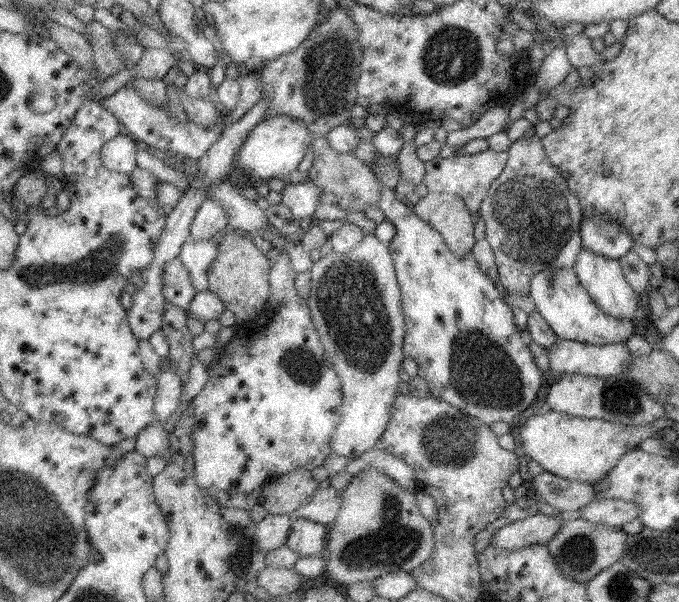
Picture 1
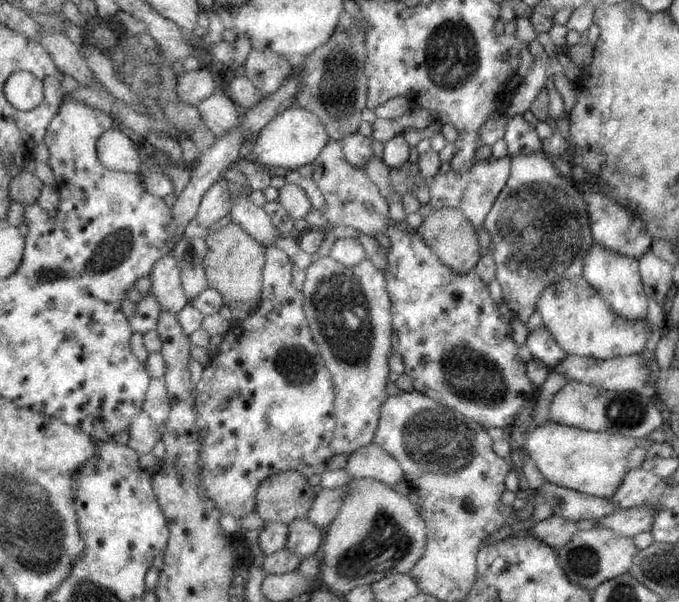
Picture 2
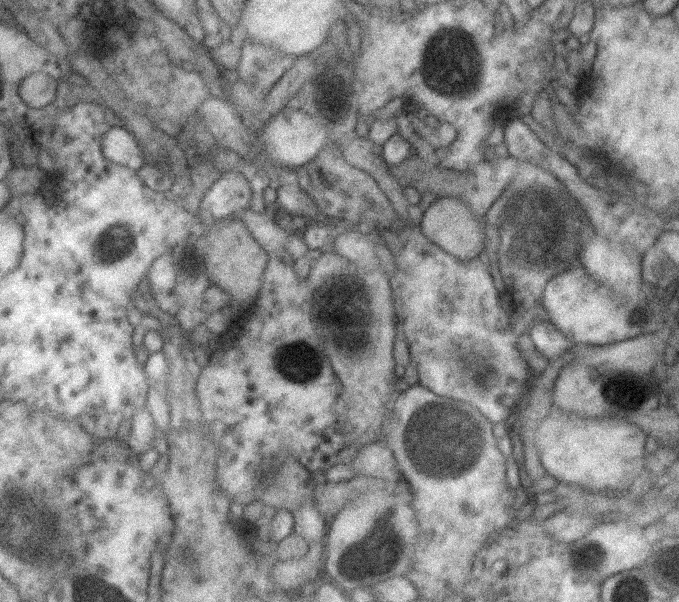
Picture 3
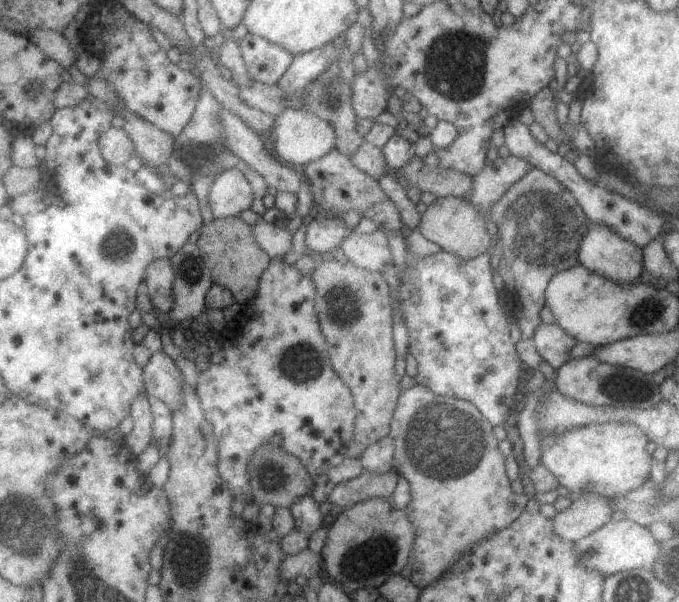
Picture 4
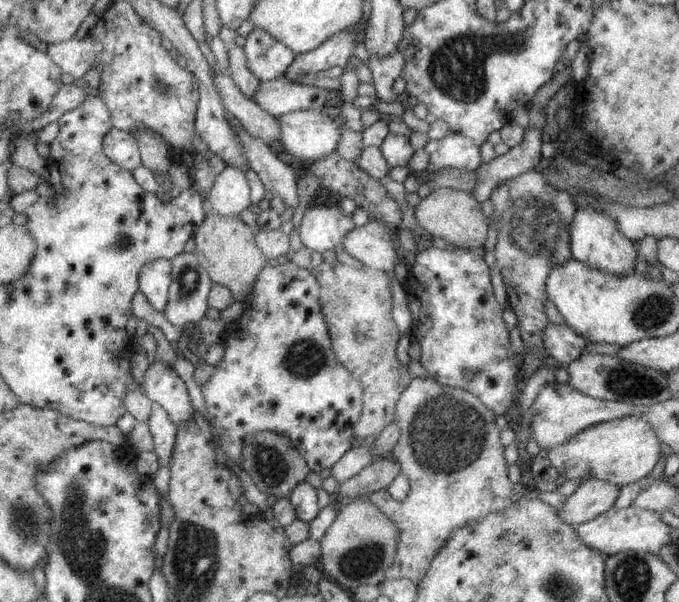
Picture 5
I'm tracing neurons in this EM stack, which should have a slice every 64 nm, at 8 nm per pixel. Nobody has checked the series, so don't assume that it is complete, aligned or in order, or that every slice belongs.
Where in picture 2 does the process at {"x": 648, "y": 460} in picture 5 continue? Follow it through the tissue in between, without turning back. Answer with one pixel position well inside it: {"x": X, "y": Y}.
{"x": 591, "y": 463}

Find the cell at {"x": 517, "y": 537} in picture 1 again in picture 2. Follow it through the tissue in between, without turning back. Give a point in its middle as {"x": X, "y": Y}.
{"x": 555, "y": 531}

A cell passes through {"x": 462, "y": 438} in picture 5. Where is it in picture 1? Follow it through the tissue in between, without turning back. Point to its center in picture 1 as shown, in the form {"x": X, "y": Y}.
{"x": 458, "y": 460}

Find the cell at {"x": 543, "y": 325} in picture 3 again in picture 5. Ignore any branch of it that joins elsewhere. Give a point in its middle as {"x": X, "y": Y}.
{"x": 563, "y": 344}

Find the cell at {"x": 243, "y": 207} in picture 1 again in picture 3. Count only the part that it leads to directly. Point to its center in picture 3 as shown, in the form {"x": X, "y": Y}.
{"x": 266, "y": 231}

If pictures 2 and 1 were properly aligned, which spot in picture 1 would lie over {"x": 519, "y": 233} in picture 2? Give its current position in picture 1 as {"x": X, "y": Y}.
{"x": 511, "y": 218}

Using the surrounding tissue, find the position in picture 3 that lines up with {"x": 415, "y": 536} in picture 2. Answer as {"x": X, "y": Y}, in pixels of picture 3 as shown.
{"x": 412, "y": 540}

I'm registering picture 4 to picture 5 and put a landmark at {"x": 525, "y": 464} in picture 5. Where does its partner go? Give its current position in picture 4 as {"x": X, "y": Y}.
{"x": 524, "y": 472}

